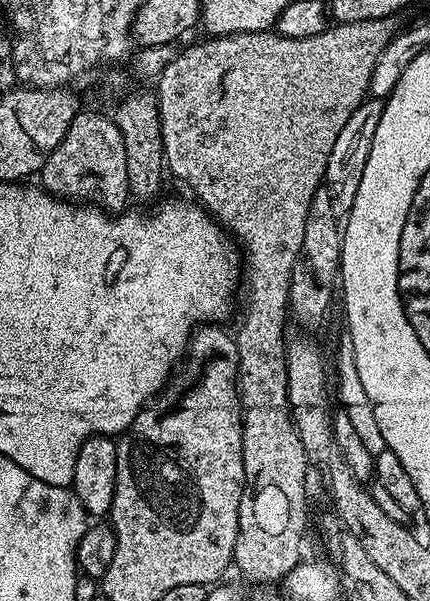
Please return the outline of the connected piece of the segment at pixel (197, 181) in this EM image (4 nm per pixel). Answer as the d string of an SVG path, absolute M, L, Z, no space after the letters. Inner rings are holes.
M395 19L367 20L366 22L350 22L349 24L333 23L325 32L314 38L286 38L279 36L274 30L266 32L238 32L229 36L213 36L204 38L201 44L192 44L188 49L177 51L174 62L162 70L162 74L155 81L154 95L157 100L157 109L160 111L161 138L164 147L164 162L169 173L173 172L190 191L191 195L227 231L231 232L238 241L243 255L247 257L242 264L242 292L248 297L244 300L244 317L240 320L240 329L234 332L236 349L238 350L238 387L240 390L240 413L242 414L242 462L244 463L244 489L242 502L238 510L238 538L234 546L234 568L237 568L248 580L256 584L277 584L288 576L301 563L300 551L304 548L304 531L308 528L308 472L310 461L308 452L302 446L302 438L298 438L298 430L292 421L292 407L288 401L288 383L286 382L286 335L284 336L284 319L289 319L290 309L288 295L290 294L290 278L294 274L295 264L299 261L302 242L305 237L306 216L310 211L310 202L314 194L324 184L326 164L329 161L334 142L346 125L350 116L358 110L361 103L369 95L370 74L378 63L378 56L392 37L398 31Z

